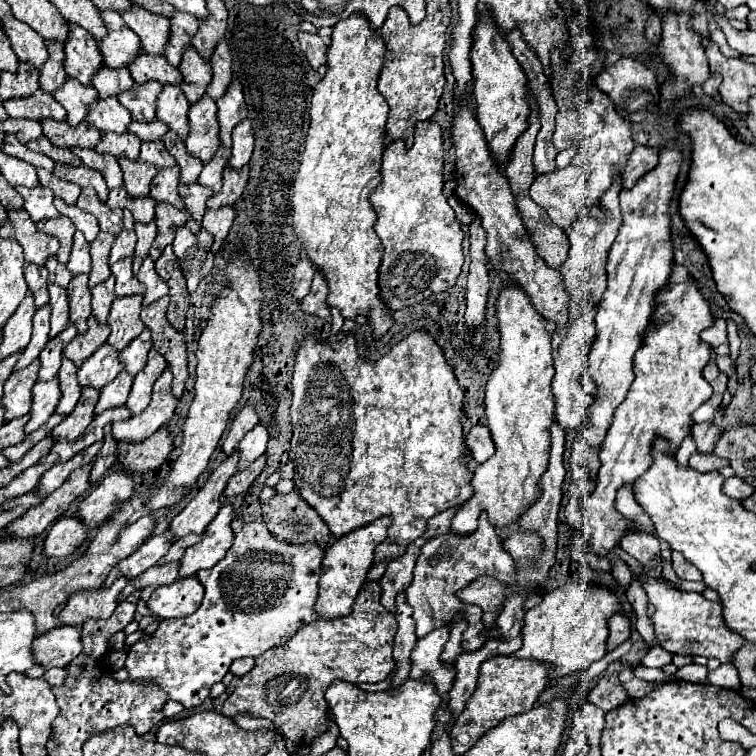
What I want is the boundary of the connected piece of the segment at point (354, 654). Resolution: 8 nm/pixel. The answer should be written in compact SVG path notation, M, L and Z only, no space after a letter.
M365 584L358 594L351 614L335 620L317 618L315 622L299 628L291 640L283 646L275 646L265 654L255 658L255 668L239 680L239 686L223 704L223 714L233 718L237 714L249 714L255 718L267 718L275 724L275 728L297 746L309 746L313 738L325 734L329 730L329 716L327 716L327 702L323 698L327 686L333 680L347 680L347 682L381 682L387 674L395 668L393 660L393 636L397 632L397 620L383 604L379 604L381 584Z

